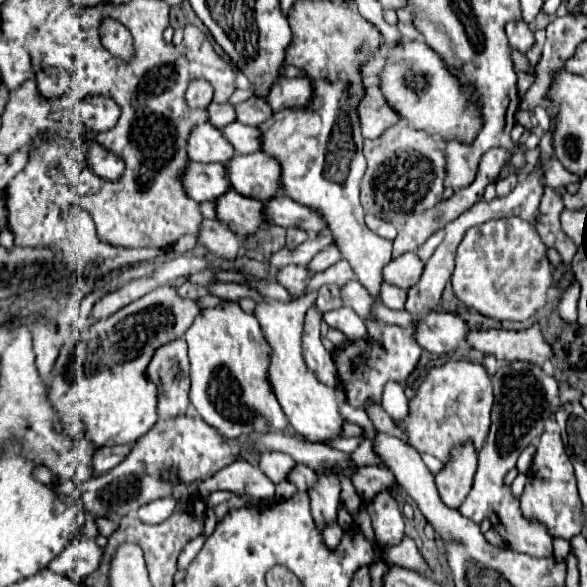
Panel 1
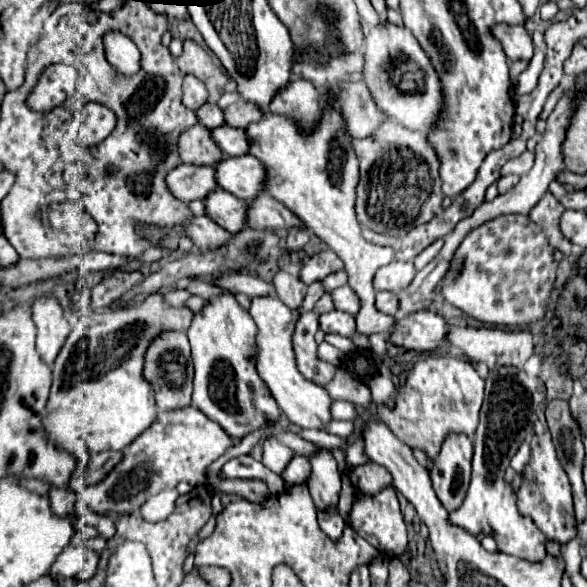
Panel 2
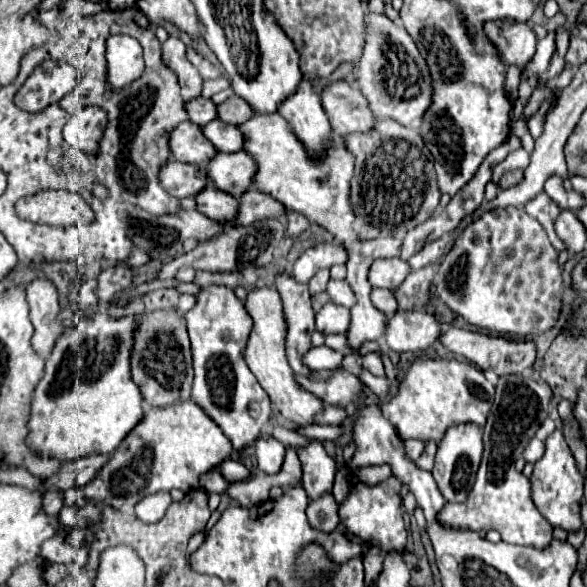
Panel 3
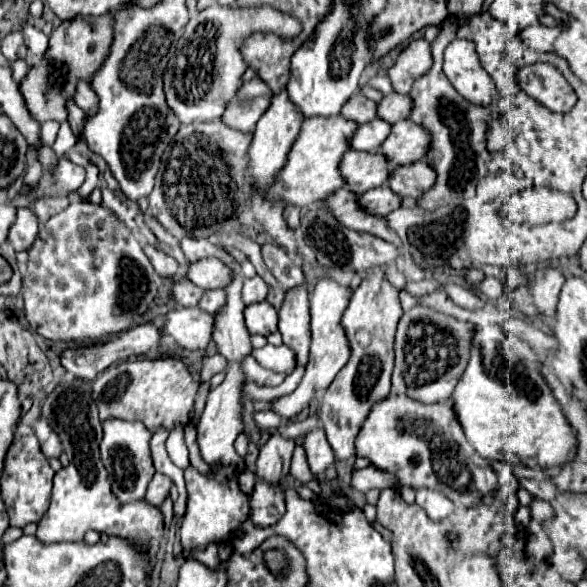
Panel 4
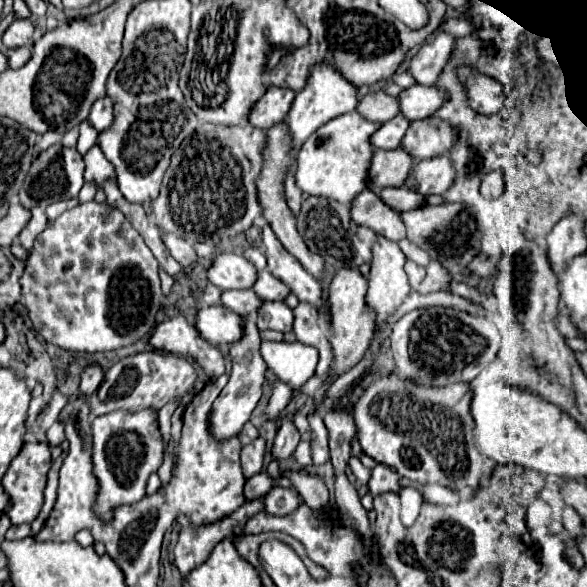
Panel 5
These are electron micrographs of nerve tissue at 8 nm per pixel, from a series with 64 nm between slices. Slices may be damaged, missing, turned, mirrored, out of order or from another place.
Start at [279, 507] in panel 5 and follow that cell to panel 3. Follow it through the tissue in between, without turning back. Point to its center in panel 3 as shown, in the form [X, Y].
[323, 514]

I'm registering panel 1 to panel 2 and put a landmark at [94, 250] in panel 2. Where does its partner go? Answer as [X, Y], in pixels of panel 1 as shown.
[92, 245]

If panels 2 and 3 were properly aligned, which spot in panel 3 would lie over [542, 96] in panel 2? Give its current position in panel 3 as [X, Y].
[544, 93]

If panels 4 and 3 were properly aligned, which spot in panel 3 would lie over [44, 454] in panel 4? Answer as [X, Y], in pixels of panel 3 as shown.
[542, 454]

